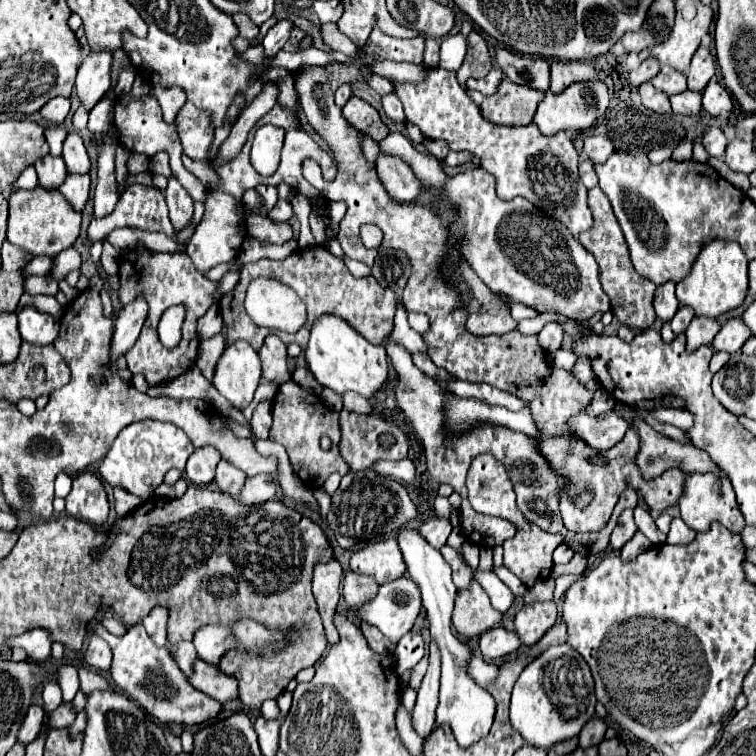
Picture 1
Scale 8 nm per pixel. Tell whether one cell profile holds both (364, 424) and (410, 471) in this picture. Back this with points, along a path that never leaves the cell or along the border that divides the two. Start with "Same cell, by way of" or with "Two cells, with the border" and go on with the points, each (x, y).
Two cells, with the border (371, 468), (371, 466), (375, 464), (376, 461), (379, 460), (397, 461), (408, 458)

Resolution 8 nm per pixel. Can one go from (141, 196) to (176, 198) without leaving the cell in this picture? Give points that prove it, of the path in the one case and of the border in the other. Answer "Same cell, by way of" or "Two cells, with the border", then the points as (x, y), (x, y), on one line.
Two cells, with the border (163, 195), (167, 203), (173, 230), (178, 234), (190, 225), (194, 214), (195, 202)

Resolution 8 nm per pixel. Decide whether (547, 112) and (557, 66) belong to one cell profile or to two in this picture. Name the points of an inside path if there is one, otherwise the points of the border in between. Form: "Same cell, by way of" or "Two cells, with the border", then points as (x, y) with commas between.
Two cells, with the border (549, 90), (552, 91), (552, 93), (560, 94), (563, 93), (570, 85), (573, 85), (574, 83), (593, 81), (597, 78)

